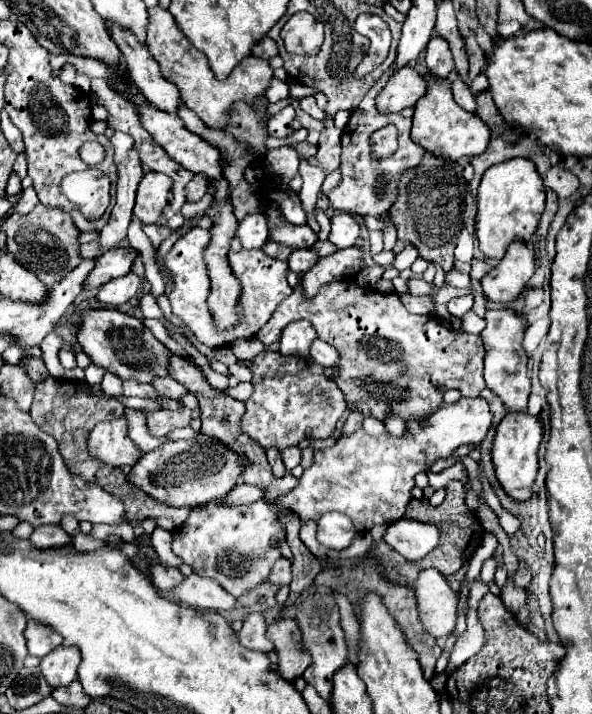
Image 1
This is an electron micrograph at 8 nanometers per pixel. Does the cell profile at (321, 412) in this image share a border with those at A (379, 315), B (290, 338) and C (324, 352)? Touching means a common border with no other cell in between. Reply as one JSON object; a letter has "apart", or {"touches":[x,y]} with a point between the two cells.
{"A":{"touches":[341,391]},"B":{"touches":[292,356]},"C":{"touches":[316,363]}}

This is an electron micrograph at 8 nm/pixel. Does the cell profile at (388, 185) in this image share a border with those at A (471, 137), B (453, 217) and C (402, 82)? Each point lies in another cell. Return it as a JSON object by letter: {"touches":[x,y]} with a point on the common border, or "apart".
{"A":{"touches":[412,139]},"B":{"touches":[401,176]},"C":{"touches":[378,95]}}

